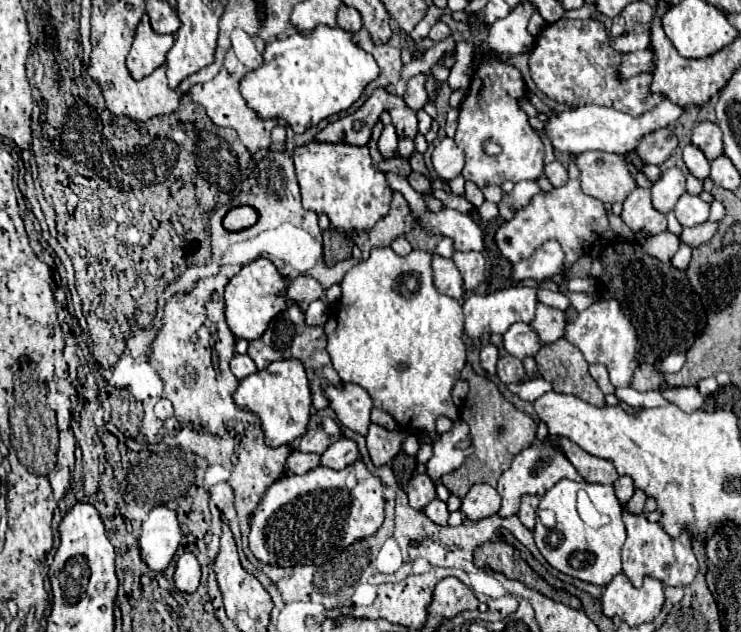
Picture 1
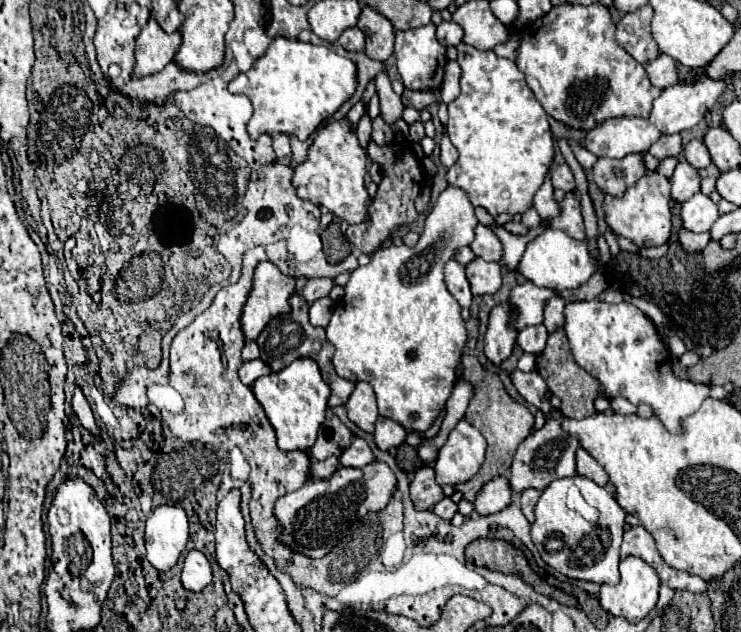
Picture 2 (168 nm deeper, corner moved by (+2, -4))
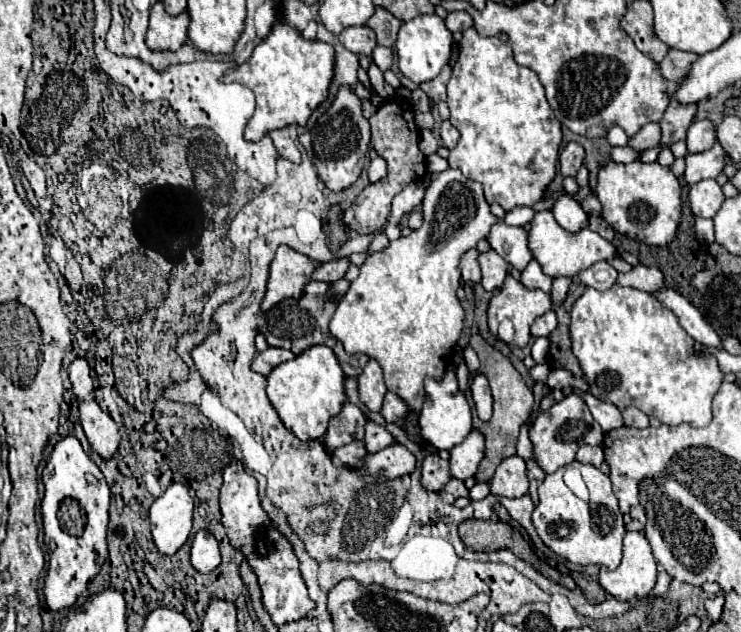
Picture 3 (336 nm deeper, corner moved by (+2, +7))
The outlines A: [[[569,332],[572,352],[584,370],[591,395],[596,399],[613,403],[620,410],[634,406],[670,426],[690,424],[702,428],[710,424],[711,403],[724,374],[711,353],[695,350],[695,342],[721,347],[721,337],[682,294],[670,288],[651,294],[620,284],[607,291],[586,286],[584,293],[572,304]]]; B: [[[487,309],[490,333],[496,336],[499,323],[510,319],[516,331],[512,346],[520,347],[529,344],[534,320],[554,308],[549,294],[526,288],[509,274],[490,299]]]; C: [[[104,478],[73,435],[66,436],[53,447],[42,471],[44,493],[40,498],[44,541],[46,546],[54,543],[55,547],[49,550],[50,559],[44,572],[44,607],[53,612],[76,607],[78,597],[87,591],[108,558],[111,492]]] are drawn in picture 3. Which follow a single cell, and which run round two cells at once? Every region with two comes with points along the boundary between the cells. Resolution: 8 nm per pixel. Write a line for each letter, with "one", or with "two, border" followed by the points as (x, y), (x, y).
A: two, border (653, 294), (677, 318), (680, 325), (695, 341)
B: one
C: one

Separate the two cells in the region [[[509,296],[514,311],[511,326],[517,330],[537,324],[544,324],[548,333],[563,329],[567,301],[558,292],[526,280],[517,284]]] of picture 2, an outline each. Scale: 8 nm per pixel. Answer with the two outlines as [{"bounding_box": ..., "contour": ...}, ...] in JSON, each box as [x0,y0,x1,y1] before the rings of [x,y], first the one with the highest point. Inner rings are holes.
[{"bounding_box":[509,280,553,331],"contour":[[[528,280],[524,284],[517,284],[509,295],[514,311],[511,326],[520,331],[521,328],[543,324],[546,303],[553,295],[552,290],[536,286]]]},{"bounding_box":[544,292,567,333],"contour":[[[558,292],[550,297],[544,309],[544,321],[548,333],[555,332],[555,330],[563,329],[565,323],[564,307],[567,301],[560,296]]]}]

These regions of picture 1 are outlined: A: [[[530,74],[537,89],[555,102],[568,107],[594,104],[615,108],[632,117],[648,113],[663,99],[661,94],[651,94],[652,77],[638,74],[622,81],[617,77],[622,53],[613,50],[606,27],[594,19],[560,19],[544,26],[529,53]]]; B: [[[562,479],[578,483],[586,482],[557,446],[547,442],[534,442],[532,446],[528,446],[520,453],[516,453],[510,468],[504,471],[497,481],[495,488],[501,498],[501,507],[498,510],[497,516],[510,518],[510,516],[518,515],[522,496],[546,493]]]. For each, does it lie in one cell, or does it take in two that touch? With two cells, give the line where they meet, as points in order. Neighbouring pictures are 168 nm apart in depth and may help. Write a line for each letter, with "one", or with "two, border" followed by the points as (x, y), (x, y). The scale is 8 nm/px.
A: one
B: one

